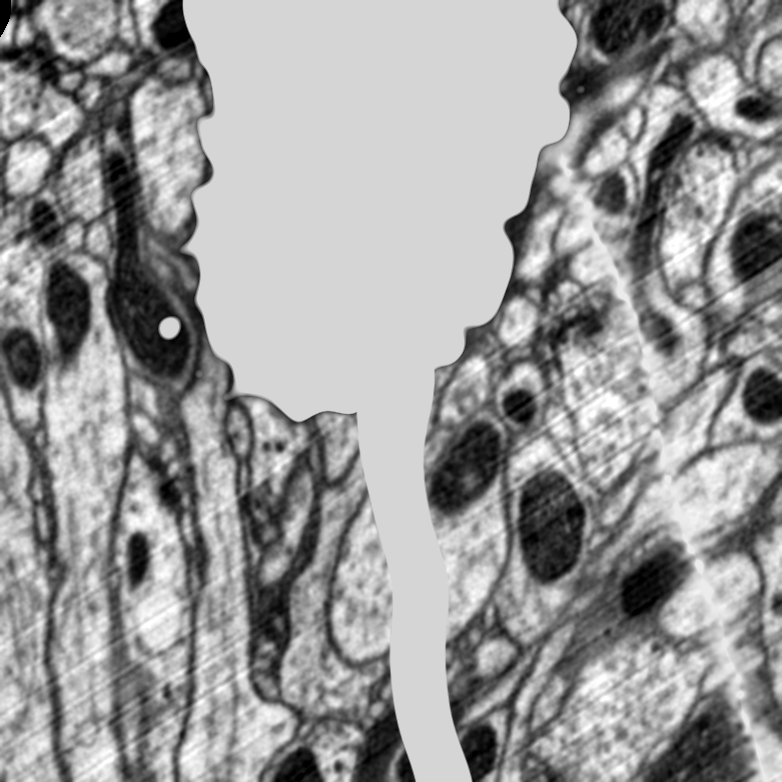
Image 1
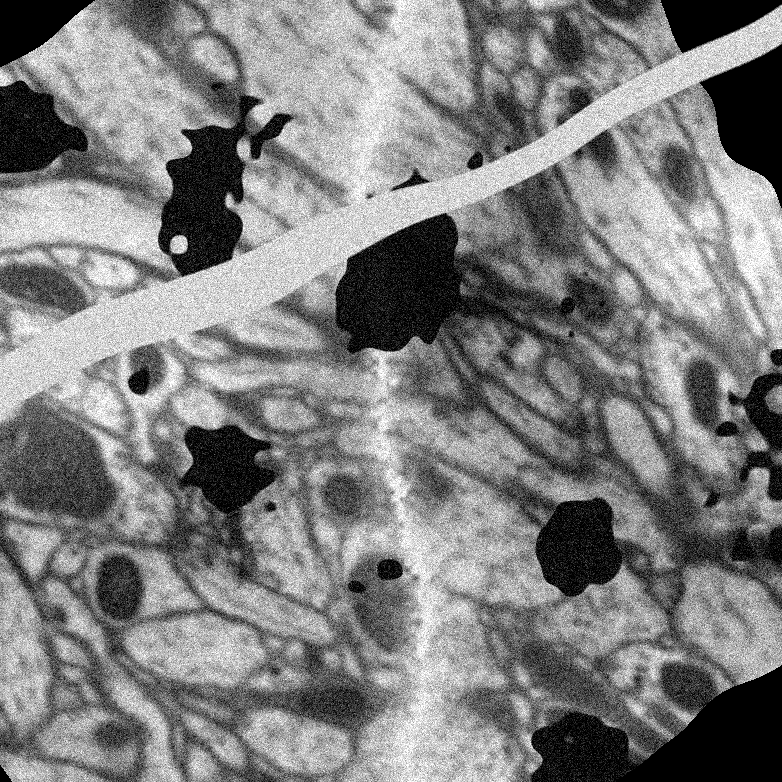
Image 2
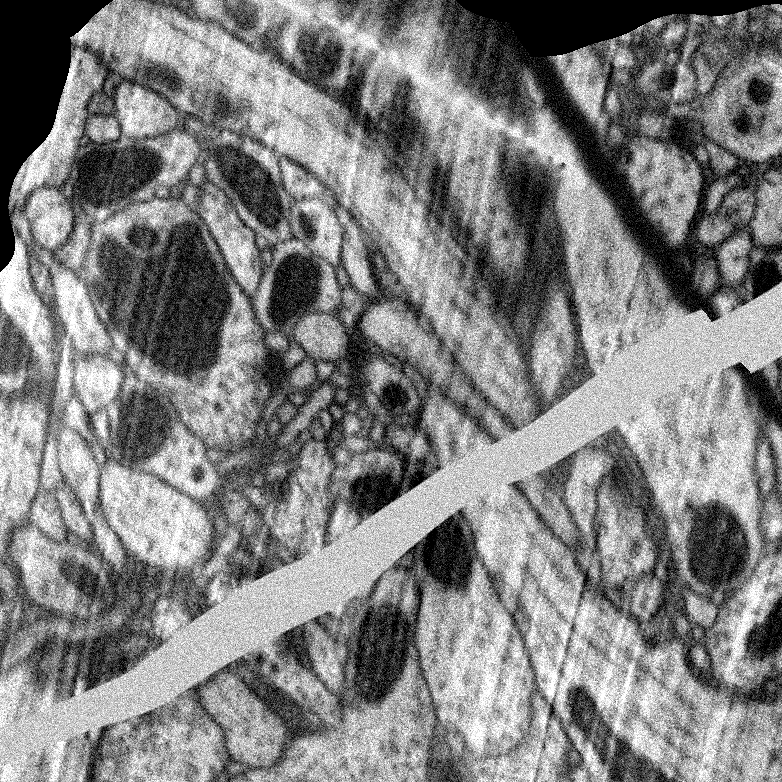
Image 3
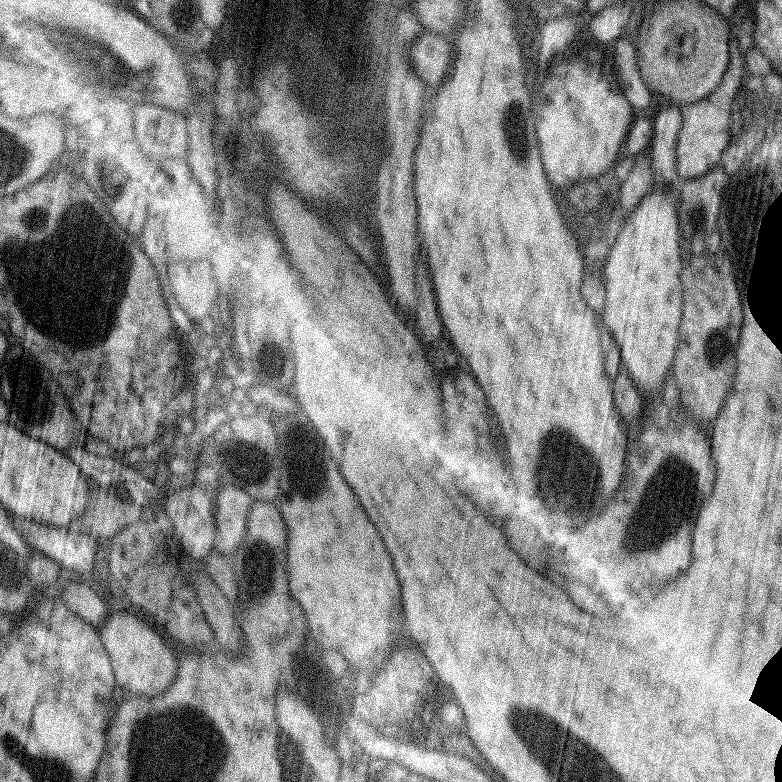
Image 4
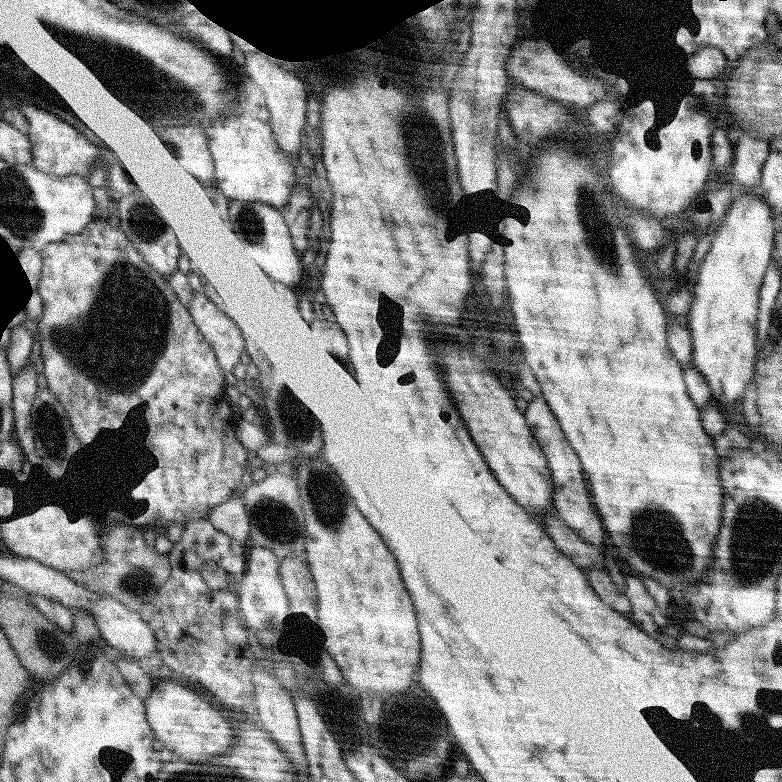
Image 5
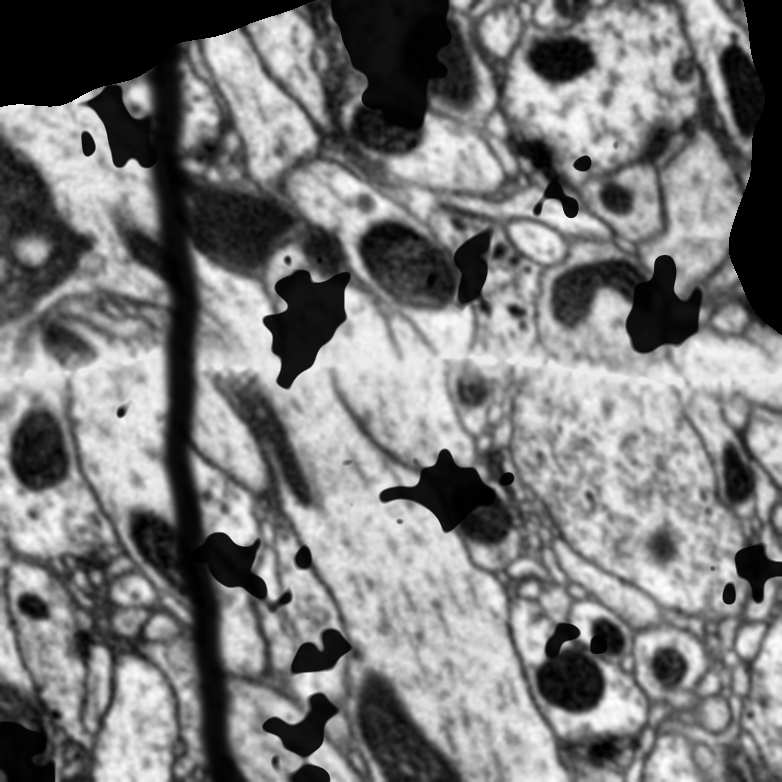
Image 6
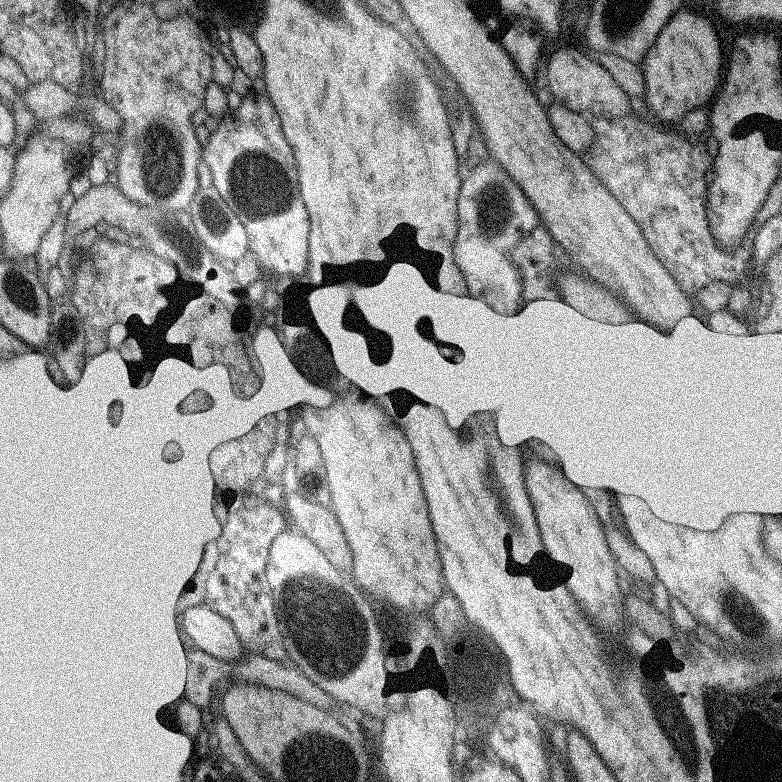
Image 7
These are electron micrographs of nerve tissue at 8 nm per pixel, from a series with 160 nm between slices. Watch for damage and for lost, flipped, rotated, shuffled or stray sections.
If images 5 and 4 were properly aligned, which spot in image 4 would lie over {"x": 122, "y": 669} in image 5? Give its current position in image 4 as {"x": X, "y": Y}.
{"x": 86, "y": 611}

